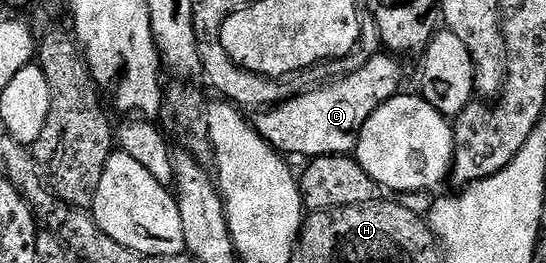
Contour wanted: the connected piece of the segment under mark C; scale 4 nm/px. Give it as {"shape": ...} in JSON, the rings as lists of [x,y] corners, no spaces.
{"shape":[[[378,53],[355,73],[294,95],[276,107],[258,110],[255,118],[257,131],[286,157],[305,155],[304,158],[310,160],[328,155],[353,155],[363,125],[367,125],[371,113],[402,90],[400,62],[402,60],[392,54]]]}

